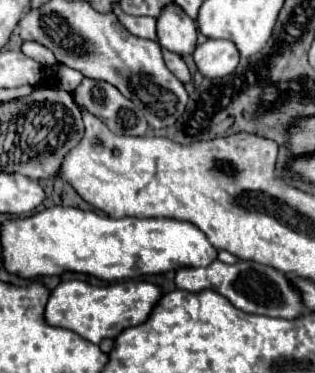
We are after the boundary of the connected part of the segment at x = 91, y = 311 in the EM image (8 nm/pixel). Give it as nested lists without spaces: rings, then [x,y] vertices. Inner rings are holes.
[[[63,280],[49,294],[45,306],[45,322],[55,328],[73,330],[81,338],[99,344],[103,338],[115,338],[125,328],[145,322],[159,298],[161,290],[143,280],[125,280],[109,286],[91,286],[81,280]]]

